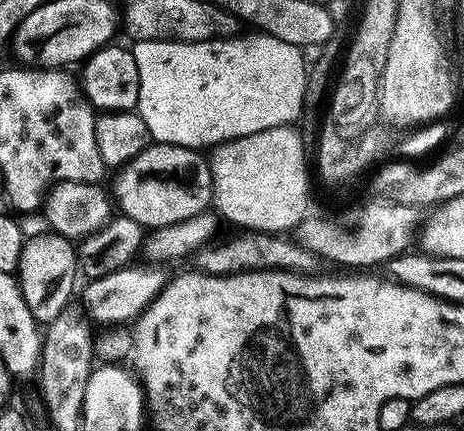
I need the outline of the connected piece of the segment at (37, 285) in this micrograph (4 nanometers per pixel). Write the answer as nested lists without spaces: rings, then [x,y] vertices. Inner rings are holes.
[[[46,233],[28,238],[24,242],[19,257],[17,278],[21,297],[25,297],[25,305],[29,305],[29,313],[33,313],[36,323],[40,325],[51,323],[63,308],[72,302],[71,294],[75,291],[75,270],[78,269],[79,262],[81,262],[81,259],[77,254],[76,244],[64,235]]]

